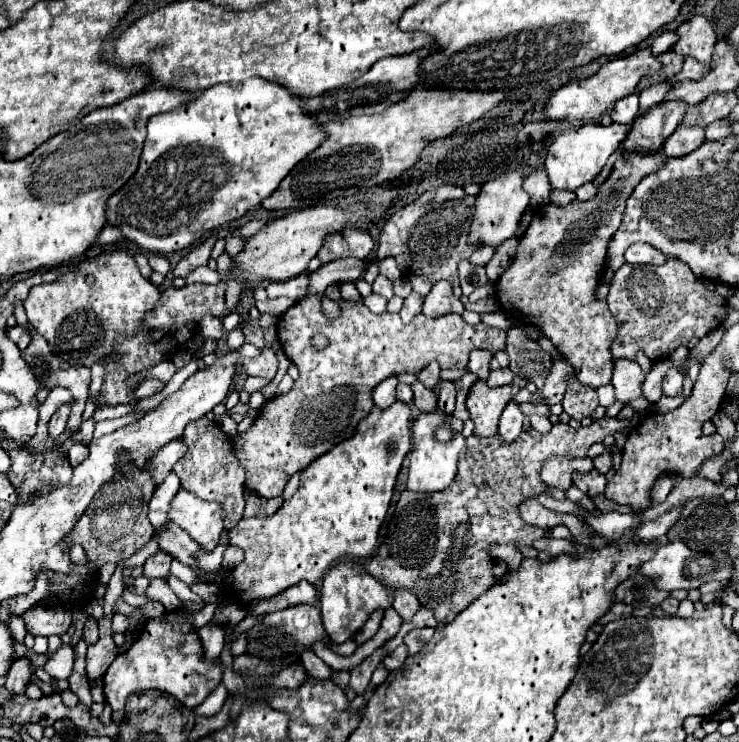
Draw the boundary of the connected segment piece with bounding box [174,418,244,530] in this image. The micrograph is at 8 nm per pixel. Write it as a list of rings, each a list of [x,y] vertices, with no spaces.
[[[206,418],[188,424],[188,430],[182,438],[188,444],[188,452],[174,466],[182,488],[198,494],[202,500],[218,502],[224,510],[224,528],[234,528],[244,512],[244,468],[240,468],[234,456],[232,440],[220,430],[218,422]]]

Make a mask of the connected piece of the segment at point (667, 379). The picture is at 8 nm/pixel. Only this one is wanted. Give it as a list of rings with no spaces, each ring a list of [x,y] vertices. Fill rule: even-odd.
[[[670,370],[664,376],[664,384],[662,384],[664,396],[680,396],[682,394],[682,382],[684,382],[684,376],[678,370]]]

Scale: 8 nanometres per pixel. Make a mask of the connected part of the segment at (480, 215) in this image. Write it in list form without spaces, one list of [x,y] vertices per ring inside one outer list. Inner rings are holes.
[[[506,170],[482,186],[480,194],[476,196],[476,212],[474,212],[474,220],[470,226],[472,244],[498,246],[500,242],[504,242],[506,238],[512,238],[516,234],[520,216],[526,210],[526,206],[530,204],[530,196],[524,192],[522,182],[524,182],[524,176],[520,170]]]

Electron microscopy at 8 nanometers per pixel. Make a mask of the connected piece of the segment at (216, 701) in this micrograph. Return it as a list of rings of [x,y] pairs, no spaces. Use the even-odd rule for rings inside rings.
[[[220,682],[218,688],[208,696],[208,700],[196,708],[196,714],[200,714],[200,716],[212,716],[212,714],[220,712],[220,708],[222,708],[222,704],[224,704],[226,698],[228,698],[228,690]]]

